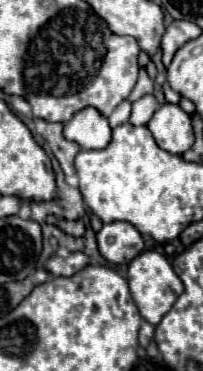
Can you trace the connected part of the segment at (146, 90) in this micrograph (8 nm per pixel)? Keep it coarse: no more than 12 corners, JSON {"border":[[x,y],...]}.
{"border":[[140,68],[138,82],[130,102],[140,100],[146,94],[152,94],[152,80],[148,78],[146,70]]}

